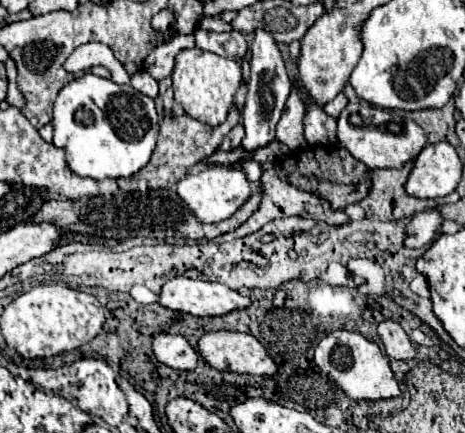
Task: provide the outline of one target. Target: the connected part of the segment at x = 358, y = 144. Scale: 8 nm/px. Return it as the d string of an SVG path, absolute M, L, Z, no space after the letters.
M364 100L360 102L350 102L340 118L338 118L338 140L340 144L362 164L366 164L368 168L376 170L376 168L402 168L406 162L414 160L420 150L428 144L428 138L424 134L424 130L408 118L400 118L396 112L388 110L388 108L378 108L372 106Z

